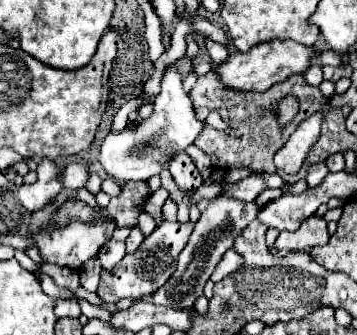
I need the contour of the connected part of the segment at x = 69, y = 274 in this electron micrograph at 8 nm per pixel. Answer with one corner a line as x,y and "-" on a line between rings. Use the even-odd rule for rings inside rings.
37,263
39,267
39,273
43,275
49,275
59,287
65,287
65,289
71,289
75,293
75,297
79,299
86,299
92,305
102,308
102,300
98,297
97,293
90,293
83,289
81,281
79,281
79,275
77,271
73,269
63,269
63,267
57,267
57,265
49,265
49,263

